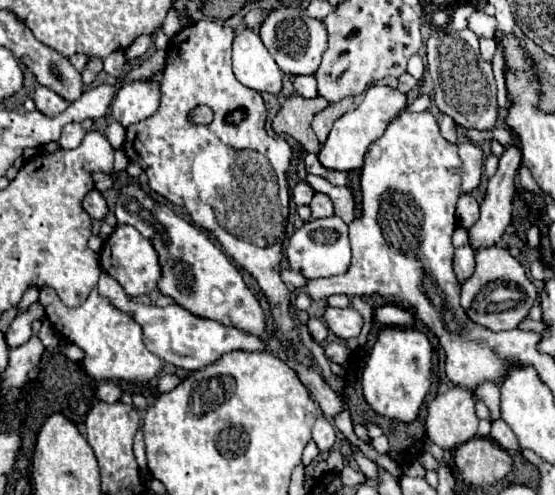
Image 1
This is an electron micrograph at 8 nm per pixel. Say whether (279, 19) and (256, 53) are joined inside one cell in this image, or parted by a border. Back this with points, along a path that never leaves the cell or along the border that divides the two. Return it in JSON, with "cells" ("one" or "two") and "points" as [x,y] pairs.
{"cells":"two","points":[[259,33],[262,44],[268,49],[268,52],[270,52],[283,73]]}

